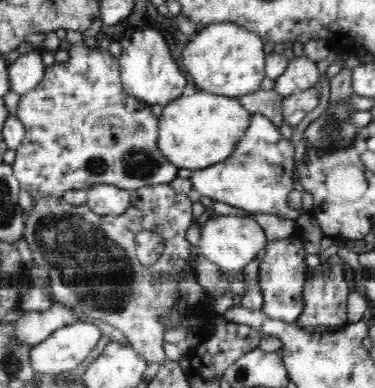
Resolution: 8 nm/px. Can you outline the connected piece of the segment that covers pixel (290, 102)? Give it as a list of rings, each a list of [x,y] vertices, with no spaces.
[[[316,86],[284,97],[282,102],[284,121],[292,127],[297,126],[299,122],[308,118],[309,112],[313,112],[313,109],[319,106],[319,98]]]

